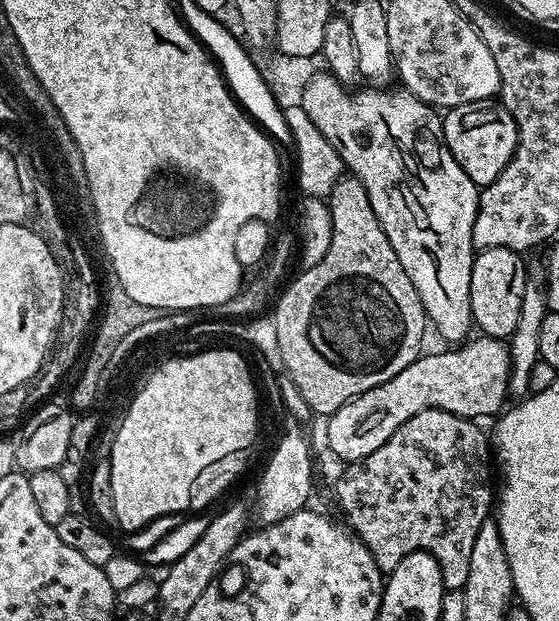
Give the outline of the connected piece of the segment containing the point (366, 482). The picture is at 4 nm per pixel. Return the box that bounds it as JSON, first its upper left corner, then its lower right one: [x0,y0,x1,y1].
[334,410,496,589]

